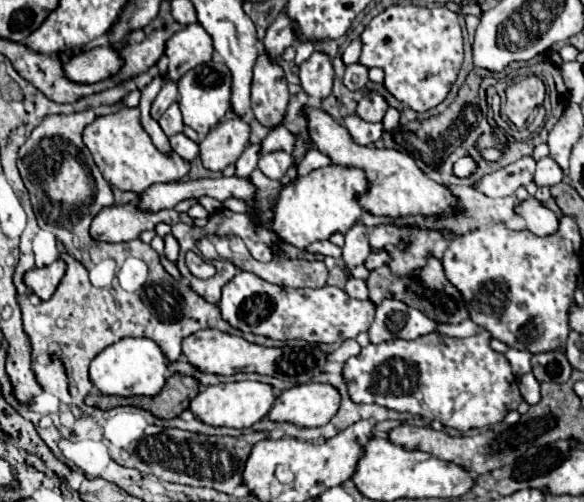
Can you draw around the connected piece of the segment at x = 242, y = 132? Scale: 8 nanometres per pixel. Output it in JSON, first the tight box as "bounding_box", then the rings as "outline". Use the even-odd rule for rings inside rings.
{"bounding_box":[199,118,249,172],"outline":[[[231,118],[231,120],[225,120],[221,122],[217,128],[213,128],[201,142],[199,142],[199,156],[201,156],[201,162],[207,170],[213,170],[213,172],[221,172],[223,168],[227,168],[229,164],[235,164],[237,158],[241,156],[241,152],[245,150],[249,142],[249,124],[241,118]]]}

